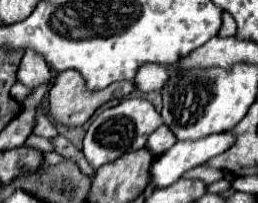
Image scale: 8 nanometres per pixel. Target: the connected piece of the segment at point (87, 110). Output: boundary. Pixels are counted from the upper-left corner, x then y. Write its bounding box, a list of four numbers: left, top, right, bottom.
[48,71,132,127]

